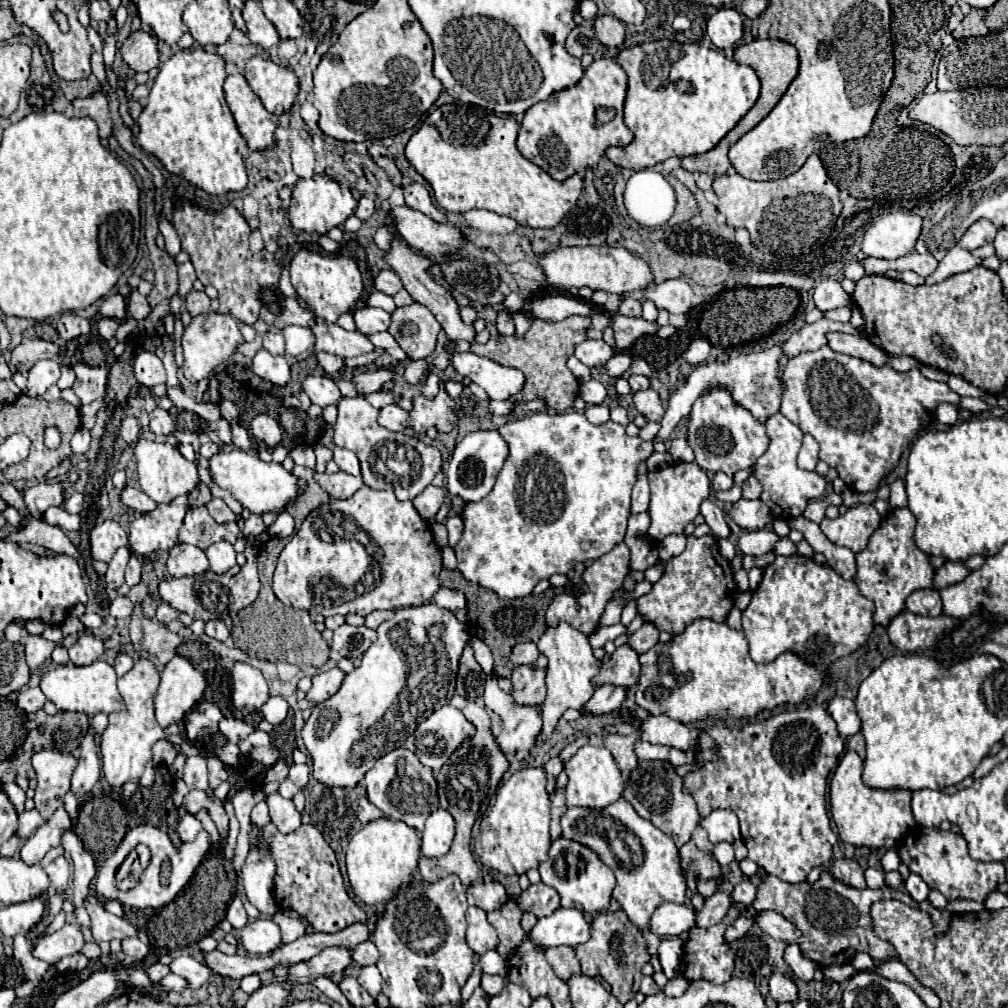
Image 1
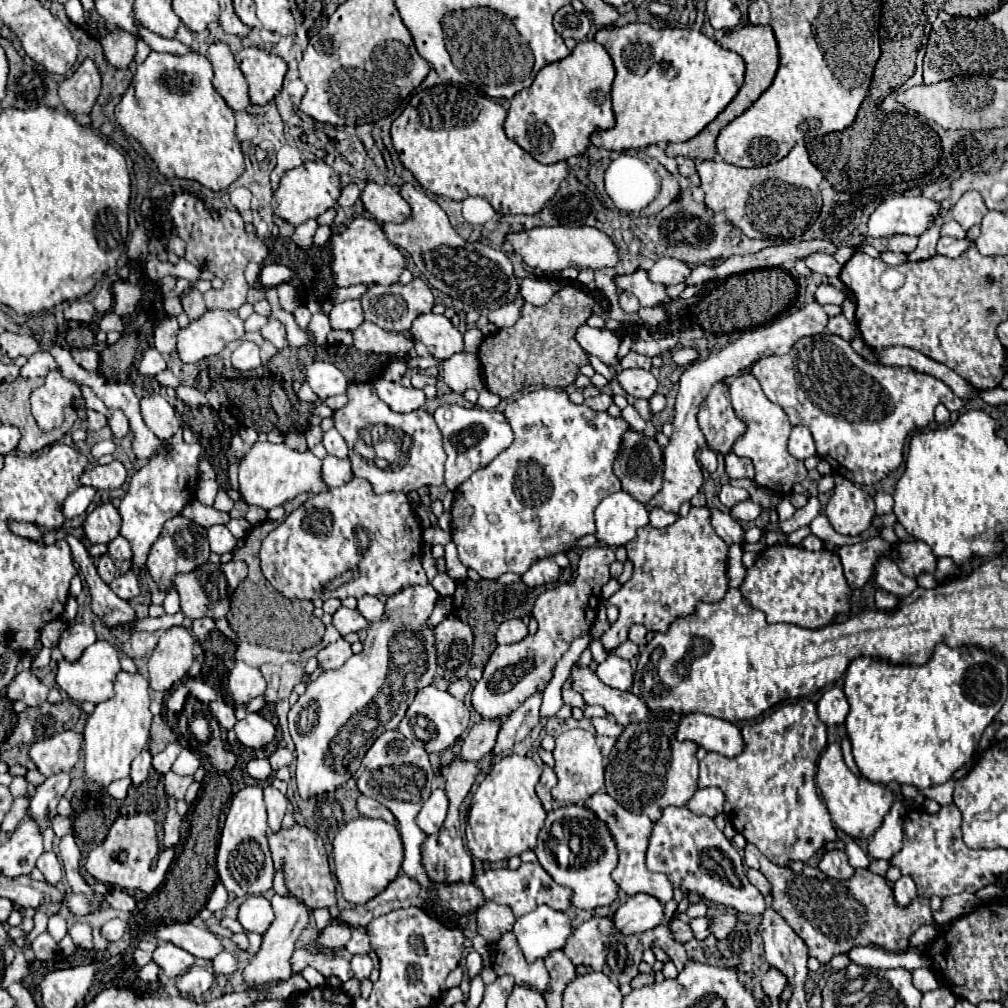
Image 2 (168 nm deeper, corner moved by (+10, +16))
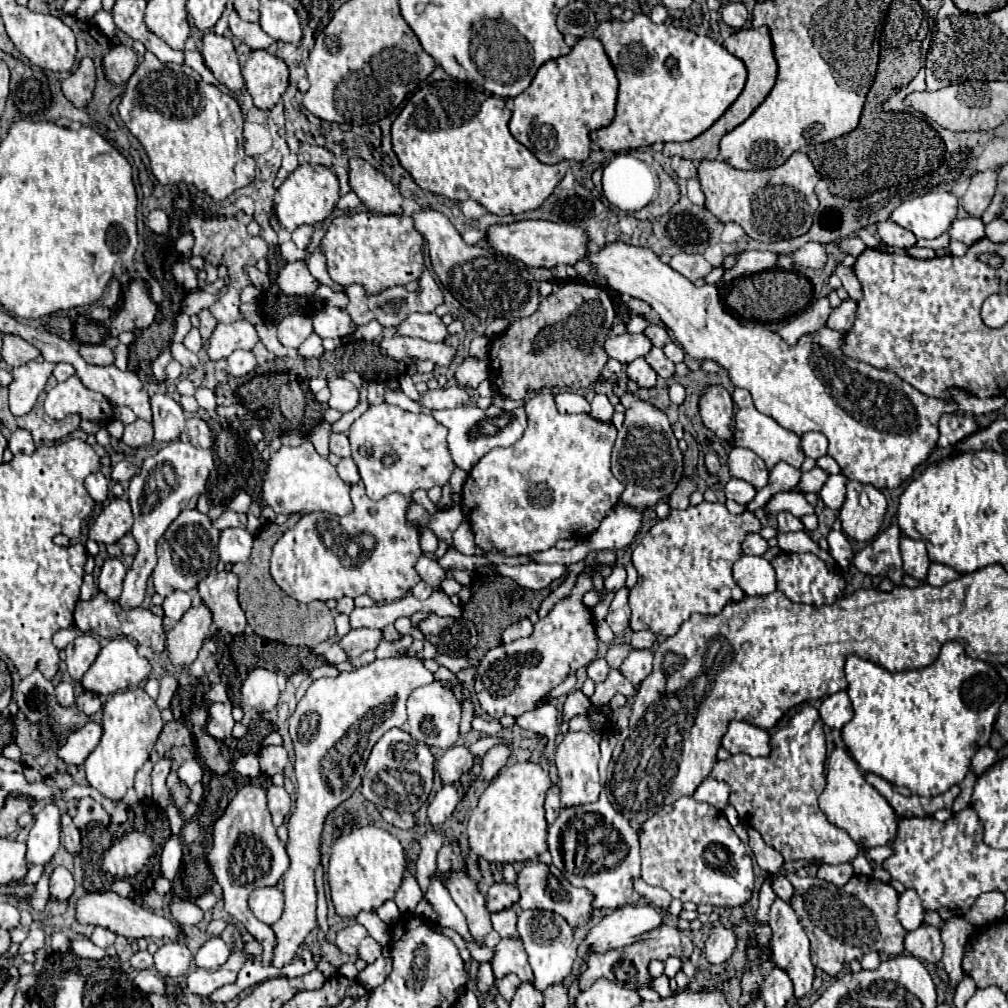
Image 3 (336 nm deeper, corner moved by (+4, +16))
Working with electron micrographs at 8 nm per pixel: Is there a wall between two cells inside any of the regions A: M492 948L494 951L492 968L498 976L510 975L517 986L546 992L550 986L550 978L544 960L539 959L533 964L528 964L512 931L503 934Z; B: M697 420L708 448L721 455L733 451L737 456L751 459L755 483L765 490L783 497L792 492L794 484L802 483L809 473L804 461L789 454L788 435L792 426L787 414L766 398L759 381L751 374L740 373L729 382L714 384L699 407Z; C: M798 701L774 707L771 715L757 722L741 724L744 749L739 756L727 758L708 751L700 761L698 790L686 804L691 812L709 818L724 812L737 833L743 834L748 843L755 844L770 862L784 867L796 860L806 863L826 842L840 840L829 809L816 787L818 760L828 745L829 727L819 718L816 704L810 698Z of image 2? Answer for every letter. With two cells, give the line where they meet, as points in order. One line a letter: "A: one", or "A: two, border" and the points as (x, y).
A: one
B: two, border (728, 382), (730, 405), (735, 415), (745, 426), (742, 434), (733, 443), (732, 450)
C: two, border (698, 788), (708, 785), (718, 787), (723, 795), (724, 811)

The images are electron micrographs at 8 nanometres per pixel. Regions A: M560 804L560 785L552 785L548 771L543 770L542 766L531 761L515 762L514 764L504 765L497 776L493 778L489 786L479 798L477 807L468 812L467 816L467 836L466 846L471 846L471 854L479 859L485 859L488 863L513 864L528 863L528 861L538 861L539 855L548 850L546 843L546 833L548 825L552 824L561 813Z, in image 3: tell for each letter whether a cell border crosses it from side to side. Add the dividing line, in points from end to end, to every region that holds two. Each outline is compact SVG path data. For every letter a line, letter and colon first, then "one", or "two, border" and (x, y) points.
A: two, border (551, 784), (545, 792), (543, 801), (545, 819), (548, 824)

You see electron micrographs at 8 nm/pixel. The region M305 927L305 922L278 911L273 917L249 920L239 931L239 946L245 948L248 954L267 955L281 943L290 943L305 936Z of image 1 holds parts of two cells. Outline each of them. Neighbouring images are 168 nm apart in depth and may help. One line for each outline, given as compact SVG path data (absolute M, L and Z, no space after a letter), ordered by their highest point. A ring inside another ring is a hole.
M281 911L276 912L271 920L279 926L282 943L290 943L298 940L300 936L306 935L305 922L285 916Z
M262 916L249 920L248 924L239 931L239 946L252 955L267 955L282 943L279 926L271 917Z

